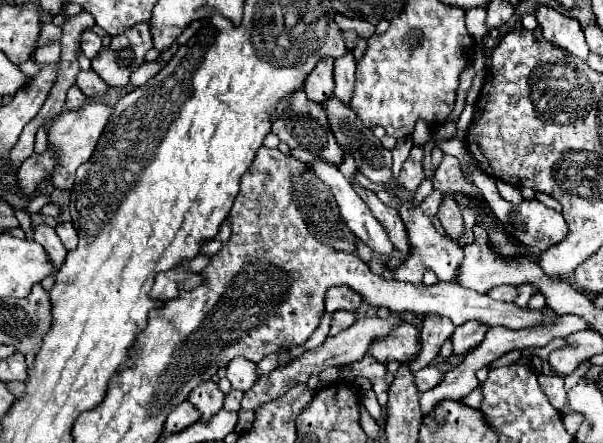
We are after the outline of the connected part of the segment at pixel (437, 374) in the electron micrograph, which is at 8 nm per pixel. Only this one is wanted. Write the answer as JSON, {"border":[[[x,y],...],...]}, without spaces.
{"border":[[[430,364],[430,366],[426,366],[426,368],[418,370],[418,372],[414,372],[414,382],[418,386],[418,392],[426,392],[426,390],[434,388],[442,380],[442,376],[444,374],[434,364]]]}

